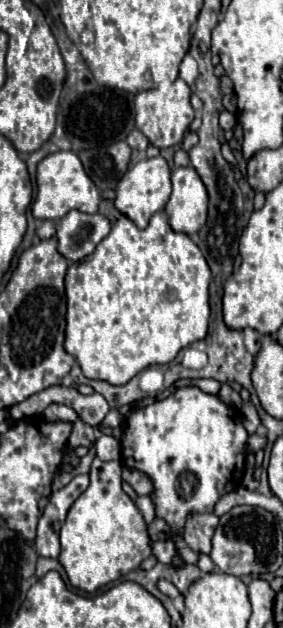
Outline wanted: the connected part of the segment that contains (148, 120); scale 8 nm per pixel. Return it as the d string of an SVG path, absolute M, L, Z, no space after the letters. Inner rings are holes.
M176 78L176 82L172 82L166 90L150 88L138 92L134 98L134 108L136 108L136 128L150 140L150 144L158 148L180 144L190 122L194 120L194 110L190 106L190 86L182 78Z

